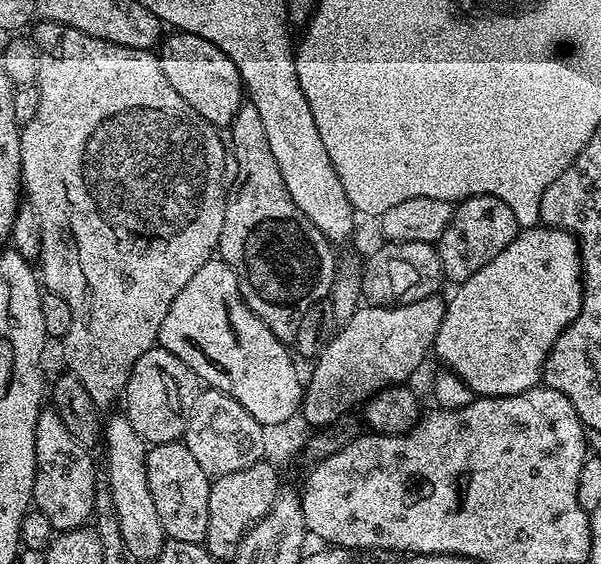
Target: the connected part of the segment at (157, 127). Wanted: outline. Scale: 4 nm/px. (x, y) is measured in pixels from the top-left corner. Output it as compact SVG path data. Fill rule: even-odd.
M59 24L59 30L63 38L67 38L67 58L73 58L73 62L81 62L81 66L75 72L75 82L81 84L81 92L87 98L87 108L83 110L83 116L73 118L73 128L69 128L69 142L65 140L67 134L61 136L55 134L25 134L20 131L20 166L22 168L22 187L25 189L25 196L31 199L35 207L37 222L37 240L41 244L47 241L47 228L67 228L67 240L59 240L63 248L71 248L71 256L75 256L75 264L79 264L79 276L87 276L83 280L83 308L87 312L75 312L73 322L69 326L69 334L65 334L61 341L63 356L67 359L70 375L79 379L81 386L89 390L89 398L100 406L111 404L115 399L124 395L127 387L127 379L131 373L131 367L135 364L141 354L145 354L151 348L156 347L159 331L169 314L169 306L173 306L173 298L185 290L189 278L201 270L216 255L221 238L221 226L223 225L223 209L225 207L225 196L223 200L223 152L225 156L225 140L218 136L215 125L206 121L201 114L191 109L189 104L177 94L165 78L165 71L162 70L160 57L154 51L143 51L141 49L122 48L121 45L110 44L108 41L91 37L82 33L81 30L70 28L69 25Z

